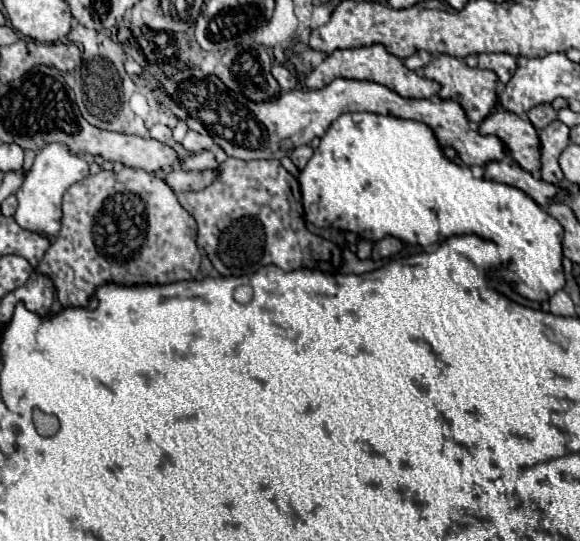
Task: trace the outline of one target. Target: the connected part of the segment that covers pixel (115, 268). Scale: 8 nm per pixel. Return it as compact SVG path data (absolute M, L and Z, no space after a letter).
M123 167L119 173L105 171L103 169L97 175L87 175L83 181L77 181L63 195L63 227L57 233L57 237L53 239L51 247L47 249L47 253L45 253L43 261L41 261L41 265L37 267L37 271L39 273L45 273L45 275L49 275L53 279L61 307L87 307L87 309L95 309L95 299L91 299L91 297L95 293L95 287L101 285L101 283L105 283L105 281L115 281L115 283L125 283L125 285L131 285L131 283L151 283L151 285L159 285L161 283L161 285L165 285L165 283L195 279L197 277L197 271L199 271L199 263L201 263L201 253L197 249L195 237L197 237L195 219L181 207L181 203L177 201L173 189L163 179L159 179L153 173L147 173L143 169Z

